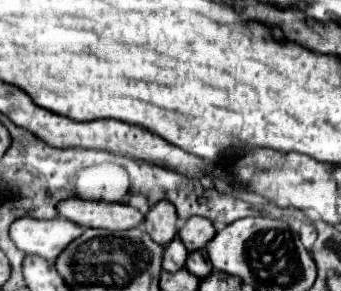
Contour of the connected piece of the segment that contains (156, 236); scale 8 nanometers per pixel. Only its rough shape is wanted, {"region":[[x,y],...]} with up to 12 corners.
{"region":[[160,200],[144,216],[156,244],[176,236],[176,210]]}

